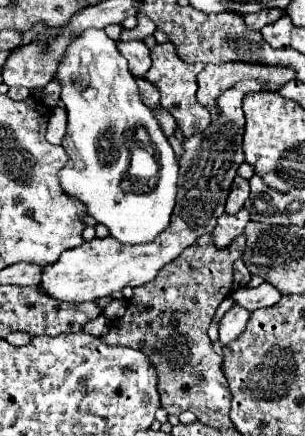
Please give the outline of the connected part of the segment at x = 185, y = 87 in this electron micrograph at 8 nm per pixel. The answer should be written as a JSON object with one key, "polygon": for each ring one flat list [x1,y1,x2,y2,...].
{"polygon":[[163,42,157,44,155,48,151,48,151,58,153,58,153,66,149,68,149,72,145,74,145,78,155,84,159,88,161,94,161,106,171,112,171,116,177,120,177,124,181,126,185,136,193,136,197,132,201,132,203,128,209,126,211,122,211,114,205,106,201,106,195,98,197,92,197,74,203,70,203,64,187,64,181,58,177,58,175,54,175,46,171,42]]}

